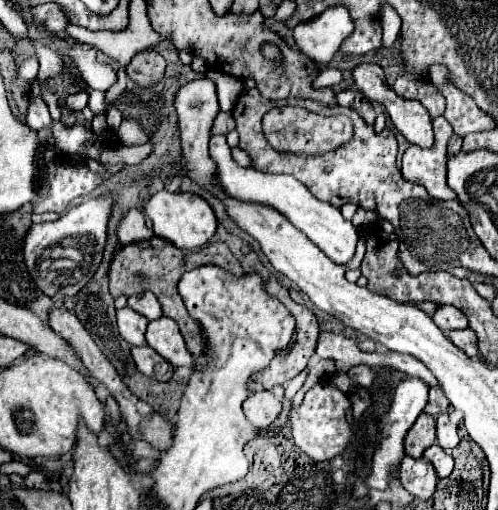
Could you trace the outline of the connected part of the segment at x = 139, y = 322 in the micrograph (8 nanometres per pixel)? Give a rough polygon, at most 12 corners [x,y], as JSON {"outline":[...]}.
{"outline":[[124,307],[118,331],[130,345],[146,345],[148,319]]}

